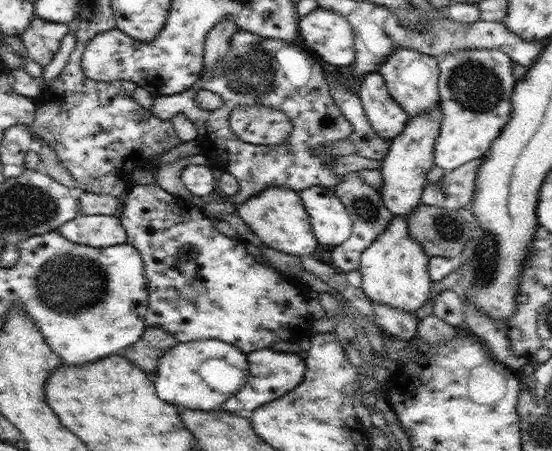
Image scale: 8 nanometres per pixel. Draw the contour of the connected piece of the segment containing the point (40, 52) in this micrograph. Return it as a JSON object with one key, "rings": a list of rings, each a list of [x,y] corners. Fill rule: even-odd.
{"rings":[[[34,16],[30,25],[20,32],[20,38],[28,49],[28,58],[44,68],[50,64],[68,33],[67,23],[54,23]]]}

